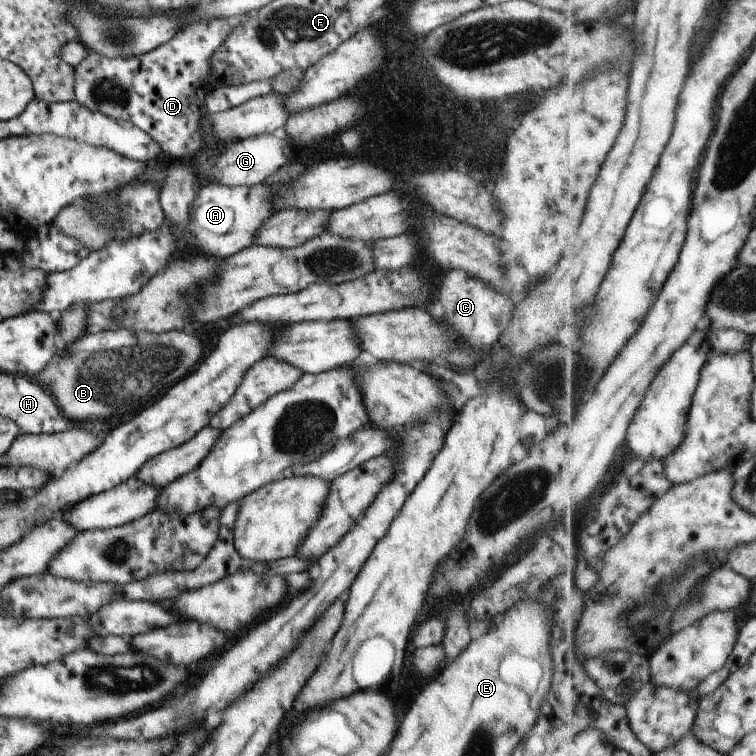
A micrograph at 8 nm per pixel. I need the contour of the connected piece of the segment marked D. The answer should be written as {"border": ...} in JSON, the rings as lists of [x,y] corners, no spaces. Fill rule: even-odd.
{"border":[[[213,17],[196,20],[180,28],[166,43],[124,59],[108,59],[87,51],[86,57],[73,67],[74,99],[90,111],[134,124],[148,134],[167,157],[193,156],[202,144],[198,131],[209,59],[235,24],[236,21]]]}

